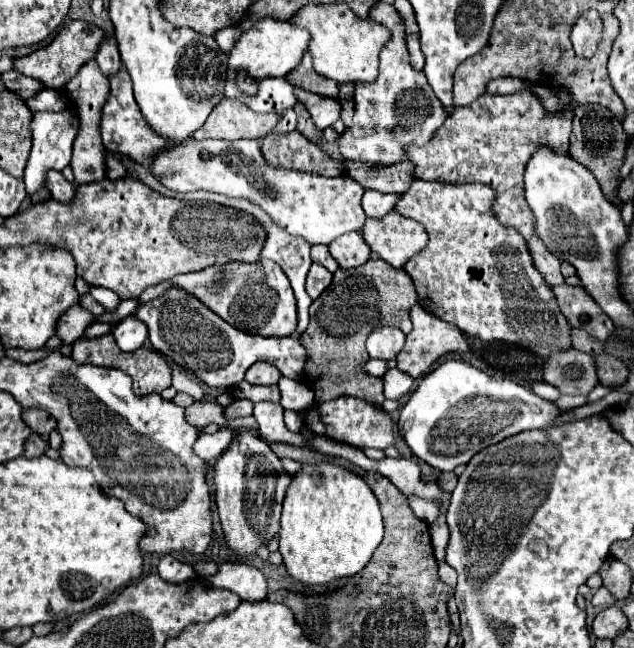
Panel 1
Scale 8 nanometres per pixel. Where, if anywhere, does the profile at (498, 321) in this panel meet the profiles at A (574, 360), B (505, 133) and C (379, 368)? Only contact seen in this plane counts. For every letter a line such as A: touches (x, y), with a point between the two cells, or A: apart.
A: touches (558, 350)
B: touches (495, 216)
C: apart

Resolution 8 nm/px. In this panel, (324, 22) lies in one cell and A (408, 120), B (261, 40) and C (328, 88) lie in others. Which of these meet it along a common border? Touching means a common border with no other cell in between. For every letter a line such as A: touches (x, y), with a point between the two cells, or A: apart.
A: touches (379, 51)
B: touches (305, 30)
C: touches (318, 72)

